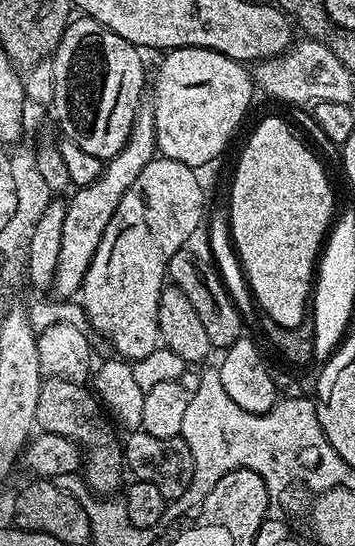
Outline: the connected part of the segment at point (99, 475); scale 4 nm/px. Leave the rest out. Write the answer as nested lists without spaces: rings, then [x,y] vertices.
[[[67,378],[43,380],[40,403],[36,403],[36,425],[41,432],[64,435],[84,450],[84,480],[91,493],[106,499],[123,488],[124,445],[114,434],[111,418],[100,408],[98,397],[85,384]]]

